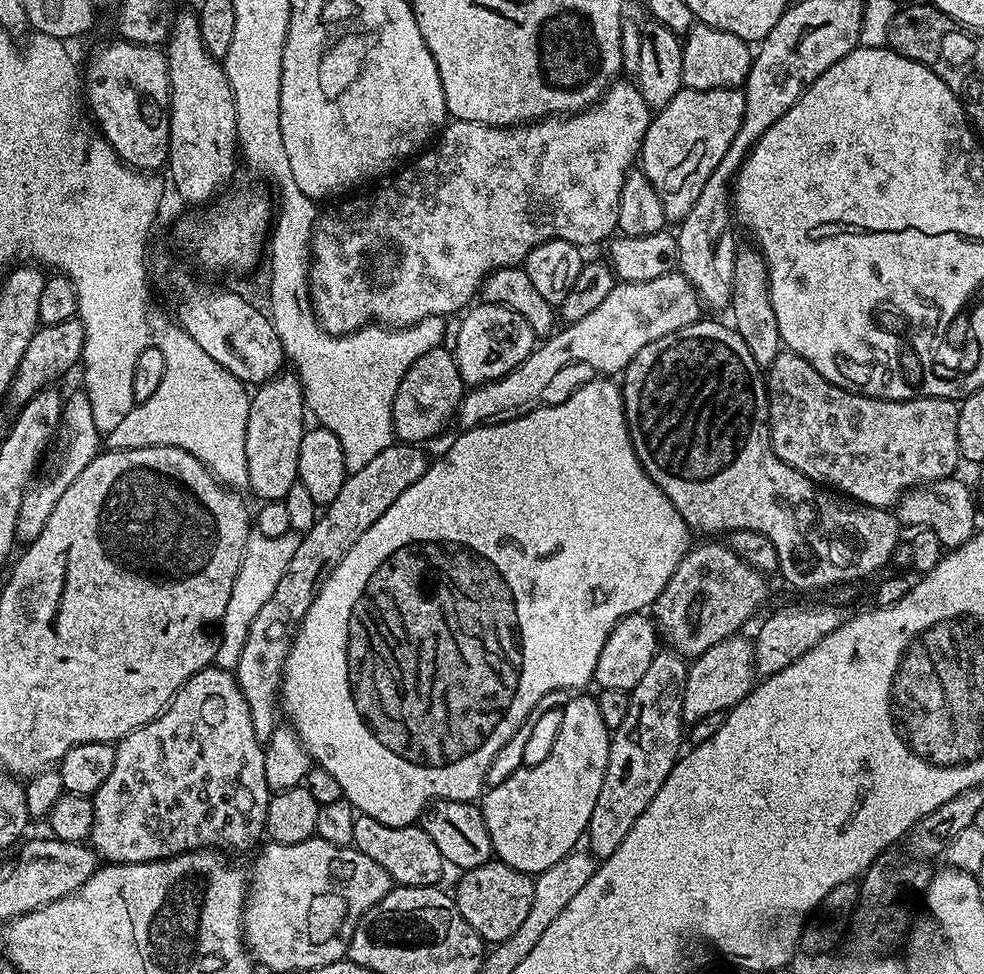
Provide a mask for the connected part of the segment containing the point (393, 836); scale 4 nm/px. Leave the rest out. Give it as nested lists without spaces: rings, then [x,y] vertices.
[[[357,815],[352,844],[359,852],[366,854],[366,858],[378,862],[378,866],[390,874],[392,881],[405,888],[430,888],[439,885],[439,880],[444,876],[446,861],[442,850],[434,846],[434,838],[430,838],[423,827],[386,826],[378,822],[378,818]]]

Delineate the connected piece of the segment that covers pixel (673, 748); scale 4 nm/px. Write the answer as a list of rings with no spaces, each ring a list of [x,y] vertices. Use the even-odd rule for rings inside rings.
[[[660,650],[654,662],[650,662],[650,670],[646,670],[642,682],[631,690],[632,701],[626,722],[612,733],[606,778],[602,778],[602,790],[598,790],[598,802],[594,802],[594,814],[590,814],[586,833],[587,851],[597,861],[605,860],[626,842],[626,834],[630,834],[634,822],[642,818],[642,810],[650,806],[654,794],[658,794],[662,782],[666,782],[670,770],[682,755],[680,735],[686,727],[682,698],[687,677],[685,657],[671,650]]]

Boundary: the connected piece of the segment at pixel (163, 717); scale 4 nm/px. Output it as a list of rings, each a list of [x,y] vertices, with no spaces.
[[[209,666],[203,668],[198,674],[194,674],[177,690],[176,697],[159,716],[153,718],[146,726],[122,737],[115,745],[115,749],[114,770],[110,770],[106,782],[102,782],[102,786],[98,786],[98,790],[90,797],[94,810],[90,847],[101,861],[109,864],[141,864],[155,860],[168,860],[172,856],[183,852],[193,852],[199,848],[215,848],[233,854],[232,852],[244,852],[247,848],[255,849],[261,843],[266,832],[266,810],[270,799],[266,786],[264,744],[254,734],[250,706],[246,706],[246,698],[238,686],[235,675],[229,669]]]

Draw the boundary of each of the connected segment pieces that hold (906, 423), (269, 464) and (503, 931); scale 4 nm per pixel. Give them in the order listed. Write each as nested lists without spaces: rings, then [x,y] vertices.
[[[781,350],[774,358],[772,365],[766,369],[766,383],[768,386],[768,433],[774,454],[778,454],[782,462],[794,466],[794,470],[798,470],[818,486],[835,490],[860,504],[891,509],[909,488],[915,488],[917,484],[928,484],[931,480],[944,480],[957,471],[956,467],[961,467],[962,461],[958,450],[958,404],[955,399],[942,396],[918,396],[915,400],[879,400],[857,392],[847,392],[842,390],[842,386],[834,386],[834,382],[826,382],[826,378],[822,378],[822,374],[818,374],[818,370],[814,370],[814,366],[806,362],[806,358],[787,350]]]
[[[289,370],[281,371],[273,380],[259,385],[251,393],[248,402],[248,421],[246,422],[246,470],[248,488],[257,496],[257,501],[283,500],[290,494],[290,486],[298,483],[298,450],[302,450],[302,438],[306,431],[306,393],[299,375]]]
[[[499,862],[474,866],[463,873],[456,884],[454,899],[456,908],[470,922],[481,940],[489,945],[500,944],[526,922],[530,906],[534,902],[534,880],[529,873],[519,872]]]

